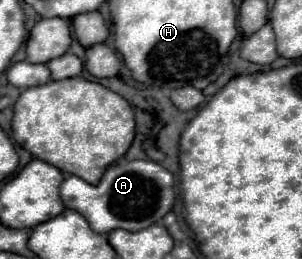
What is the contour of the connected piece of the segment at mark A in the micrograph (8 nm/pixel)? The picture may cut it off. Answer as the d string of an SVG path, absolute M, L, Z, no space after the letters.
M128 161L110 165L98 185L90 185L76 175L68 175L60 185L60 197L66 209L78 211L96 229L96 233L110 233L112 229L140 231L158 223L172 207L172 175L154 161Z

